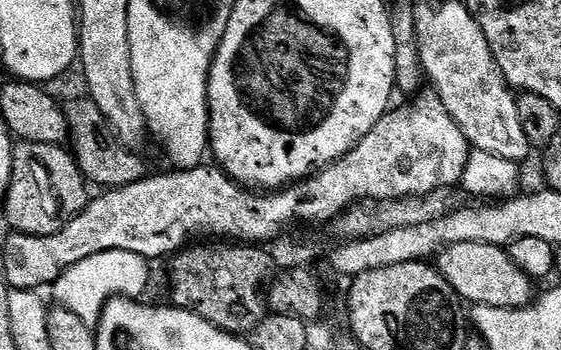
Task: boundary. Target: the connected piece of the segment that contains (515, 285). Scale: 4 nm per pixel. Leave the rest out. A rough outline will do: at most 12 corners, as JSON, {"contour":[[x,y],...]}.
{"contour":[[451,245],[437,272],[469,305],[515,309],[534,280],[504,247]]}

